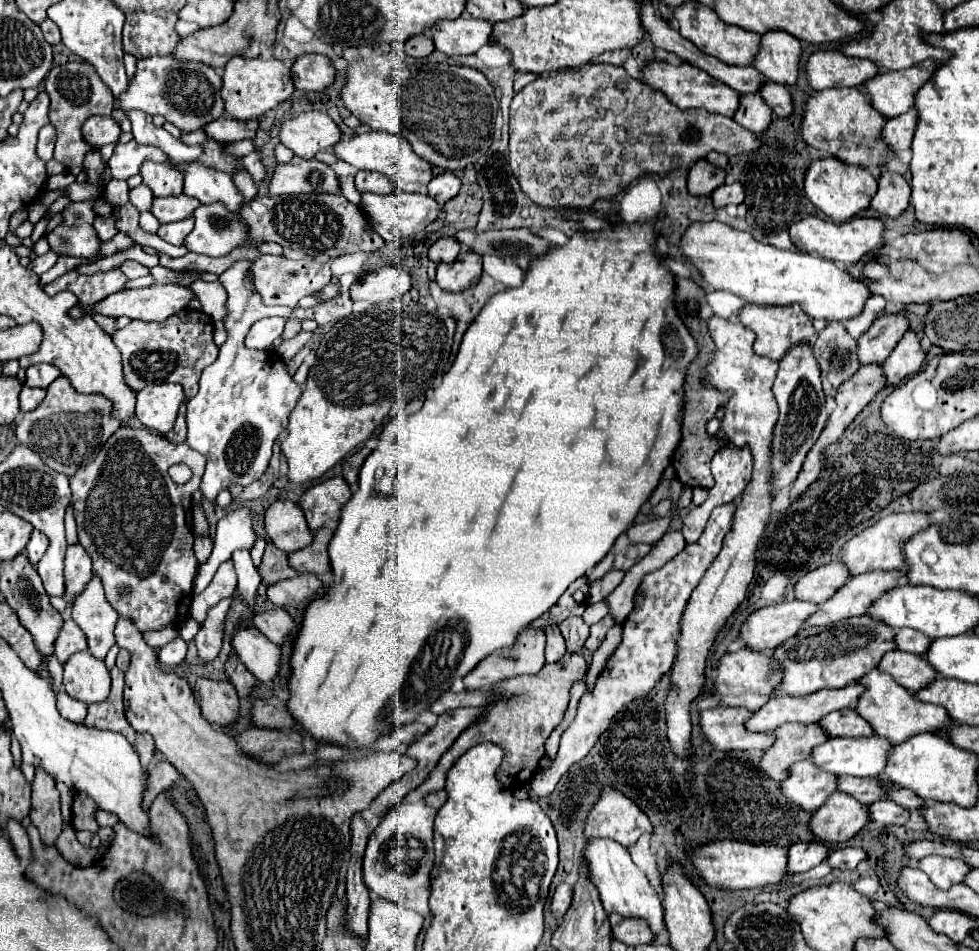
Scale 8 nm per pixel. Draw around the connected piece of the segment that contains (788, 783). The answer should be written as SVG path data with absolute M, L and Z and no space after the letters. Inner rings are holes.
M808 759L794 763L788 769L788 777L780 783L780 793L802 811L816 811L834 791L836 775L816 769Z

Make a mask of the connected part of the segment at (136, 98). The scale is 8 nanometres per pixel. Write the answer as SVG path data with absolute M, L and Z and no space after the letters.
M172 55L146 57L138 61L136 75L130 79L128 89L116 99L116 109L140 109L148 115L162 115L182 131L196 131L222 115L224 103L220 97L220 87L222 79L210 65L180 61Z

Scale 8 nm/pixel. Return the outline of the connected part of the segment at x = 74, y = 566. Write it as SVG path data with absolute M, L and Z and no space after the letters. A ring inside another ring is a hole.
M74 543L68 545L66 561L64 561L64 577L66 577L66 601L72 603L74 597L84 589L88 579L92 577L92 563L84 547Z

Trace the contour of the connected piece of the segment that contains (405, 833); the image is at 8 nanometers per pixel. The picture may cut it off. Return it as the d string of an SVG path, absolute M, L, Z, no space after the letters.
M406 803L392 807L388 815L380 821L374 833L368 839L364 853L364 883L378 897L384 897L394 903L404 903L408 909L418 911L420 915L430 915L428 909L428 875L434 865L434 843L432 843L432 825L436 809L426 803Z

